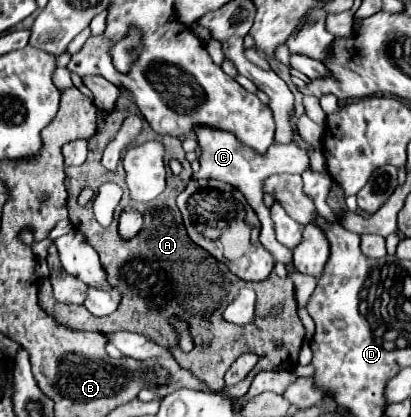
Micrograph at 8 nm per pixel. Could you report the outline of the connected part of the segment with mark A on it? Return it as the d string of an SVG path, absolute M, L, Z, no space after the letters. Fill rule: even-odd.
M123 89L123 93L121 93L121 97L119 97L115 107L117 109L107 115L105 129L95 133L89 139L89 157L87 157L87 161L81 167L67 167L67 171L65 171L67 173L67 183L69 183L69 219L71 219L73 227L87 239L87 243L99 253L101 265L107 271L107 279L117 291L119 291L119 285L123 285L121 283L123 275L125 275L125 285L129 285L127 283L129 281L129 273L127 271L139 271L139 307L137 307L137 303L129 301L127 295L123 293L123 301L121 301L119 309L113 315L109 315L109 317L95 317L89 311L85 311L83 305L55 303L51 307L53 319L59 325L65 325L65 327L75 329L75 331L113 333L113 331L127 329L127 331L141 333L147 339L153 339L153 341L157 341L161 345L171 347L175 351L177 361L185 369L191 369L195 375L199 375L213 391L227 389L227 393L233 395L233 397L239 397L241 393L245 393L245 385L249 383L249 379L245 379L233 391L233 385L225 387L223 377L225 377L227 369L235 363L235 359L239 355L247 353L247 351L253 351L253 353L257 353L261 357L257 367L253 369L253 373L259 373L259 371L265 371L265 369L277 369L283 363L289 363L289 367L295 367L297 365L295 357L297 357L297 353L301 349L303 337L305 337L305 327L303 327L299 315L297 315L297 301L295 301L295 291L293 291L291 279L289 277L281 279L277 273L271 273L261 283L245 283L235 273L231 273L225 263L219 263L215 257L211 257L199 245L191 243L191 239L189 239L189 235L187 235L187 231L183 227L181 213L179 213L179 209L175 205L175 197L185 187L185 181L193 175L191 165L185 161L186 154L178 138L160 136L149 132L150 139L153 136L154 140L163 143L166 164L172 158L179 161L183 160L183 177L173 177L167 166L169 183L167 183L167 191L161 195L161 199L153 199L151 203L133 203L133 207L137 207L141 213L145 213L145 229L137 237L133 237L133 243L121 239L113 225L109 229L101 227L97 223L91 207L79 207L77 205L77 195L79 195L79 191L83 187L99 189L103 183L113 181L113 183L119 183L121 188L127 189L127 185L125 185L126 174L122 164L119 164L115 173L107 171L101 165L101 153L107 147L107 143L117 135L117 131L121 129L121 123L123 123L123 119L127 115L135 114L139 117L142 117L142 115L133 101L133 97L125 89ZM161 271L163 271L163 275L159 277ZM241 283L249 285L257 293L255 321L247 323L243 327L227 323L223 319L223 309L233 301L233 297L237 295ZM211 301L217 301L217 303L211 303ZM273 305L283 305L283 315L271 315ZM173 319L179 319L179 321L187 323L187 327L189 327L189 331L193 335L193 343L195 343L195 349L191 353L183 353L181 351L177 331L171 325ZM275 341L281 341L283 345L275 345Z

